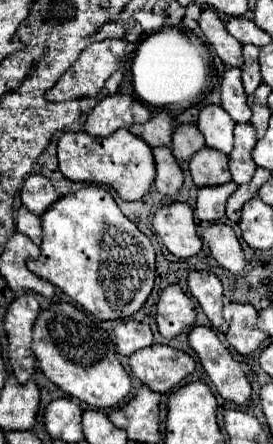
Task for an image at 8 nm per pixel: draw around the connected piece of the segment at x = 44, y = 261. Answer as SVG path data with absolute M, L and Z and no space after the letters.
M90 184L90 186L86 186L86 188L82 188L82 190L74 192L74 194L66 194L66 196L62 196L62 198L58 198L58 200L44 212L44 216L42 216L42 232L44 232L44 238L42 238L42 244L40 244L40 258L38 258L38 260L30 260L30 258L26 260L26 266L28 266L36 276L52 282L52 284L54 284L56 288L60 288L66 296L70 296L80 308L84 308L86 312L90 312L92 316L96 316L96 320L120 320L120 318L128 318L128 316L132 316L134 312L138 312L138 310L142 308L142 304L146 302L146 298L148 298L148 294L150 294L150 290L152 290L152 286L154 286L154 276L156 276L156 274L154 274L154 248L152 248L152 242L120 212L120 208L116 206L112 194L110 194L106 188L96 186L96 184Z

